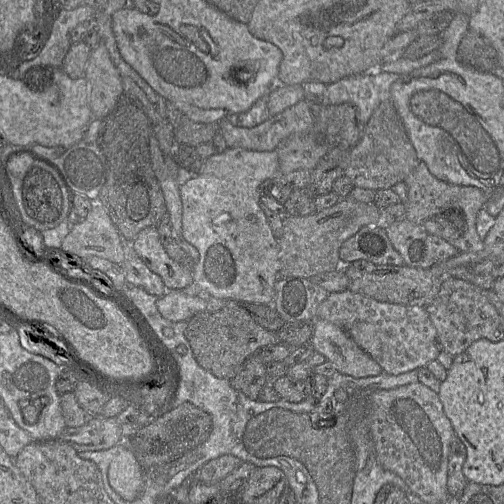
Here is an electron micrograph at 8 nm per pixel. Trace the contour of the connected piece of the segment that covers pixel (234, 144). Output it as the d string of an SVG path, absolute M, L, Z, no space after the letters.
M302 100L253 128L234 126L227 119L223 119L218 122L219 132L228 148L276 151L278 145L286 138L307 132L313 127L311 104L315 103Z

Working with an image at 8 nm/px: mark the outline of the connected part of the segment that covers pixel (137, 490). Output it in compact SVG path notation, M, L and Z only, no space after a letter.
M130 447L122 449L110 463L108 481L113 490L126 501L133 501L142 494L145 488L145 470Z

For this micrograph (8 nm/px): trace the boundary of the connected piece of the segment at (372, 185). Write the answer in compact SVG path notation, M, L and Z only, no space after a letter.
M385 101L374 110L364 128L364 133L360 142L350 150L349 165L345 170L344 176L351 180L354 187L375 191L390 189L396 183L403 182L420 162L394 104L392 101Z

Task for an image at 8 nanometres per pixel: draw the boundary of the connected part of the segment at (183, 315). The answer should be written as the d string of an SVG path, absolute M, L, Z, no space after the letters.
M181 289L170 290L158 297L156 306L167 320L188 321L199 312L206 311L207 300L184 293Z

